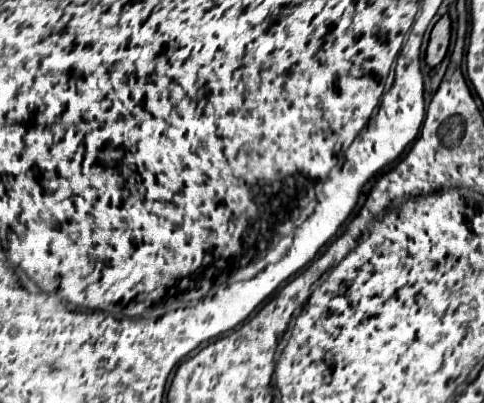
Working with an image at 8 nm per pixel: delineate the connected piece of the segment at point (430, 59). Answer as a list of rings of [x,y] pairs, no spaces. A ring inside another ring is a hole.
[[[443,16],[431,30],[429,46],[425,52],[425,62],[431,68],[441,64],[441,60],[445,58],[445,54],[449,50],[449,42],[451,42],[451,20],[449,20],[449,16]]]

